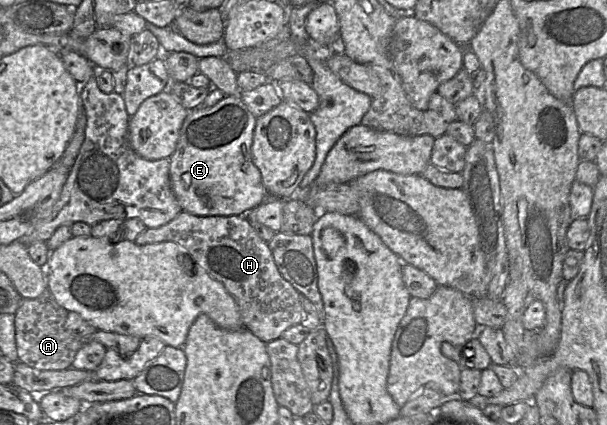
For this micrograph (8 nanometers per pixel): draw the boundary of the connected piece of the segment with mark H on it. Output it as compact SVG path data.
M182 211L161 227L146 228L134 241L139 245L171 241L186 248L192 261L222 283L234 298L243 327L264 343L280 338L287 328L301 324L300 293L281 276L268 243L257 235L245 216L195 216Z

